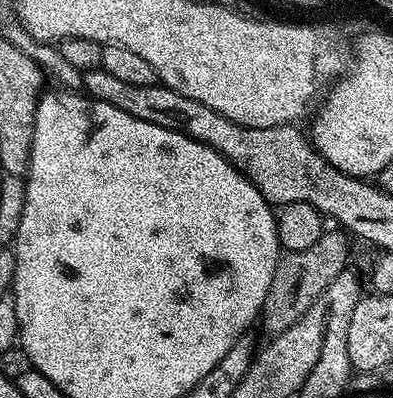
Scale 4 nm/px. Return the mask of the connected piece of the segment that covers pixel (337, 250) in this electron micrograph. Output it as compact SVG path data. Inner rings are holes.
M339 229L334 231L325 230L318 241L305 250L288 252L281 257L276 265L274 280L270 280L270 292L266 292L266 300L262 311L262 323L269 330L269 335L284 334L286 328L290 328L326 292L326 288L340 274L349 269L348 266L348 241L347 233Z

